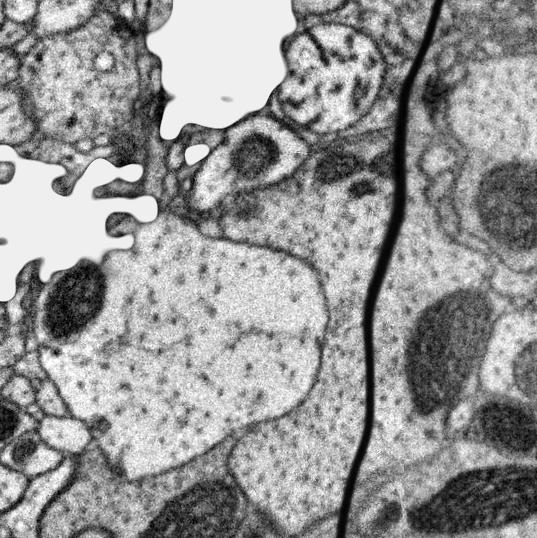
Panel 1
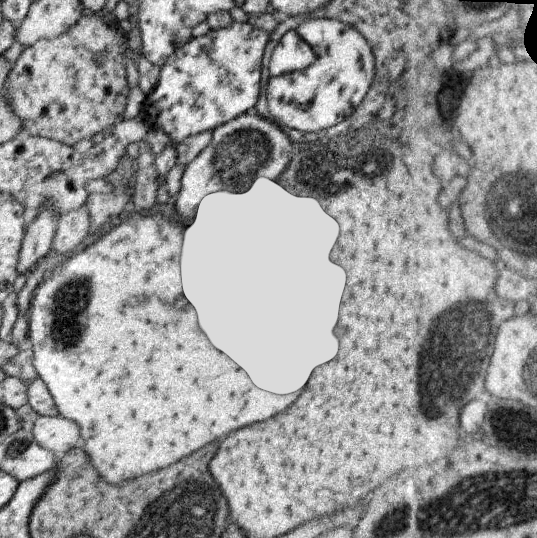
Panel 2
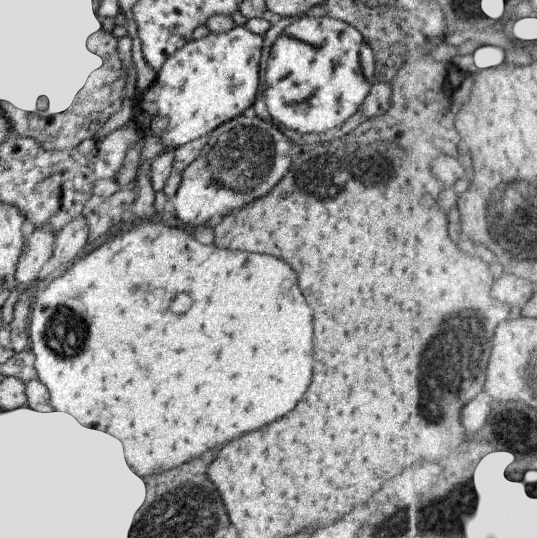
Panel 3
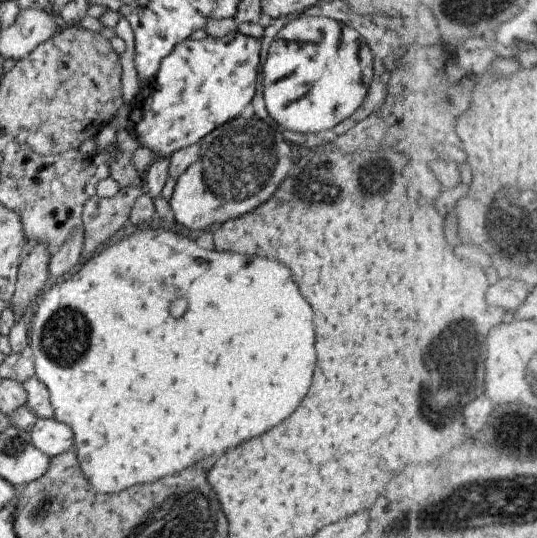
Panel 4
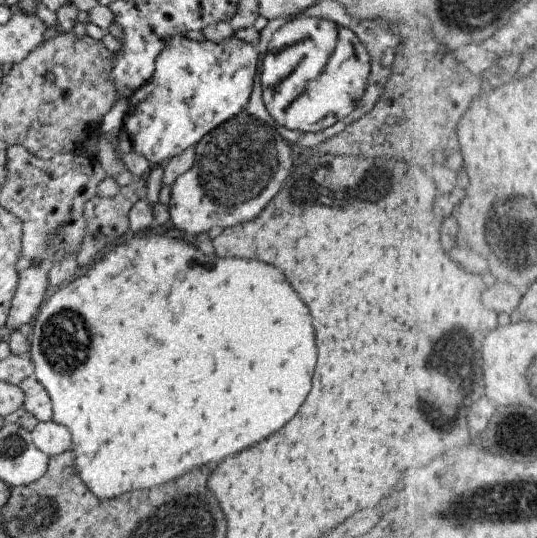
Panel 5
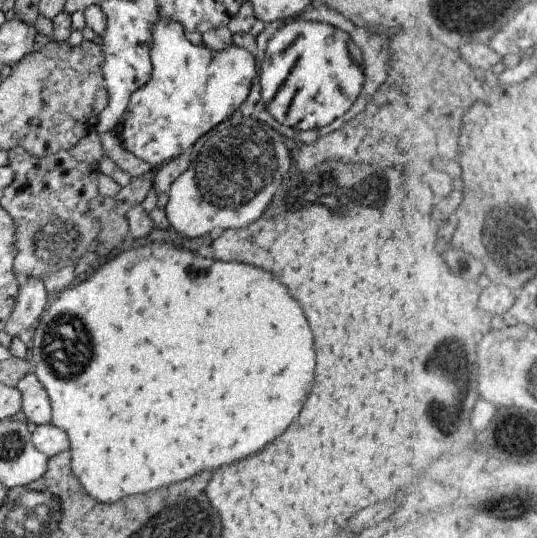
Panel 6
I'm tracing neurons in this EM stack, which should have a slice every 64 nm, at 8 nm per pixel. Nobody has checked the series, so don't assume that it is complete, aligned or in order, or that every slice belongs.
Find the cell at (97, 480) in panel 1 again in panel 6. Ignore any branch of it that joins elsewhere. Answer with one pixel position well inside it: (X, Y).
(51, 523)

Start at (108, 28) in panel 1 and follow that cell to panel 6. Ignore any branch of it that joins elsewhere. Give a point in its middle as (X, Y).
(53, 98)

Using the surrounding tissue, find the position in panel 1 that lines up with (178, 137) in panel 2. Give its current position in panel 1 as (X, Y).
(186, 138)

